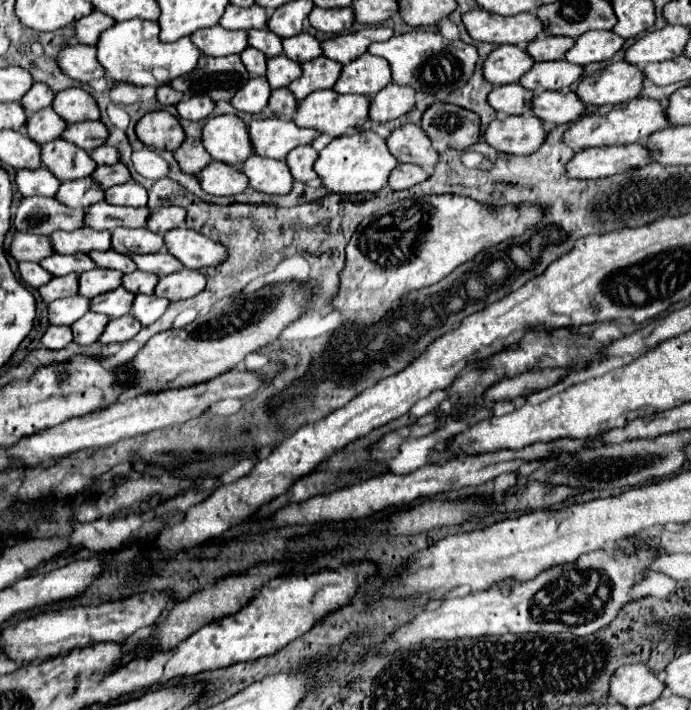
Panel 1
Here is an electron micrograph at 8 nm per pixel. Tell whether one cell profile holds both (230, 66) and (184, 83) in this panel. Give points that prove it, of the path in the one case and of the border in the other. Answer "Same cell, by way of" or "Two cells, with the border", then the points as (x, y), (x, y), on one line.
Same cell, by way of (205, 70)

